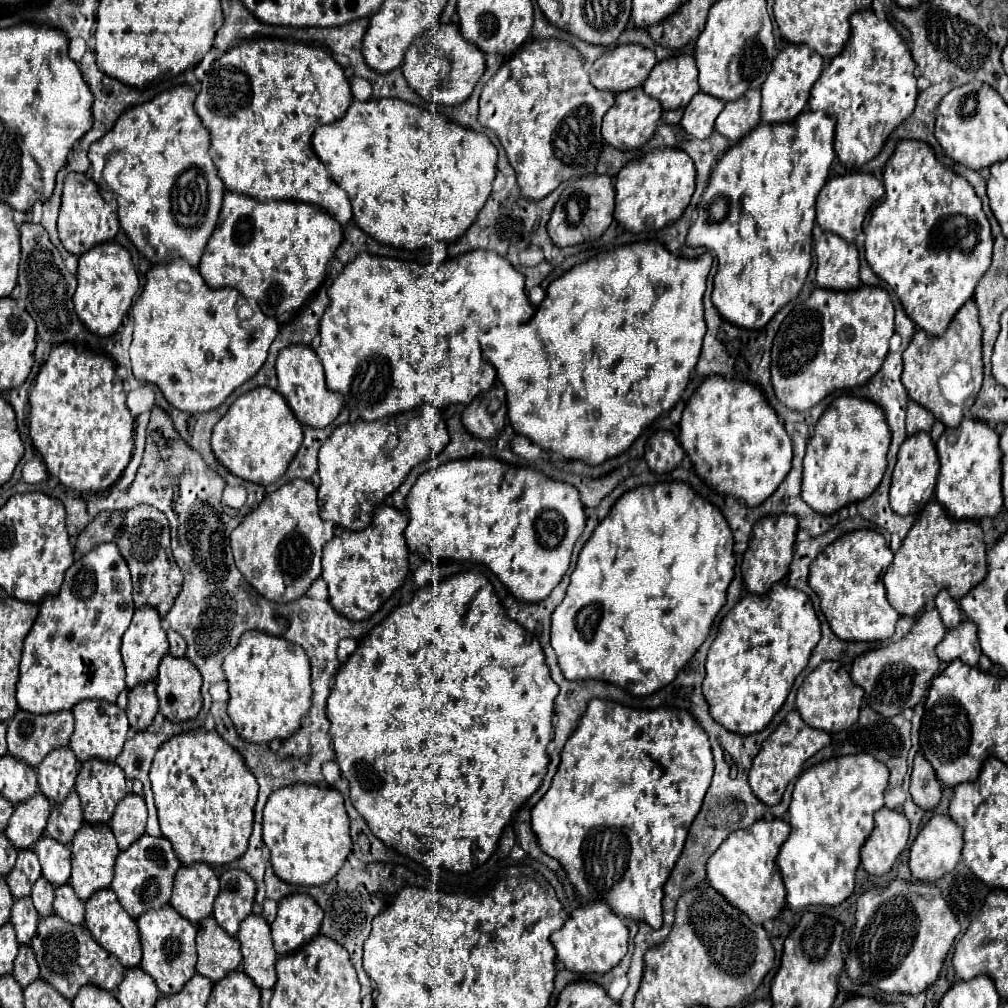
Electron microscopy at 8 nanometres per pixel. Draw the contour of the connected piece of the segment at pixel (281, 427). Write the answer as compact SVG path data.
M255 387L237 397L229 411L213 427L211 437L211 449L217 461L221 461L233 475L257 485L275 483L287 471L301 443L301 423L289 411L283 395L269 387Z

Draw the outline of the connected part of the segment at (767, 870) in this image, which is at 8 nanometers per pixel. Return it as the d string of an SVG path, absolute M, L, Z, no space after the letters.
M761 819L747 829L731 833L707 861L707 881L731 905L739 907L753 923L775 919L785 907L785 885L781 881L775 857L789 835L789 823L783 819Z

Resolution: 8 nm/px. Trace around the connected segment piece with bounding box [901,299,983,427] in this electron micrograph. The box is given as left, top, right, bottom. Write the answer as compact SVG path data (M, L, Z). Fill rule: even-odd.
M969 299L959 313L955 315L955 319L951 321L951 325L947 327L947 331L941 337L925 337L925 331L917 331L913 335L913 341L909 343L909 347L903 353L903 373L901 373L901 381L905 385L905 389L909 391L909 397L913 401L917 401L919 405L923 405L927 411L931 411L935 415L935 419L939 419L941 423L945 423L945 427L959 427L965 411L971 409L971 405L975 403L975 397L981 389L981 381L983 381L983 363L981 363L981 327L979 327L979 315L977 315L977 305L973 299ZM959 361L965 361L971 365L971 381L973 381L973 391L965 397L965 401L961 403L951 403L939 387L941 377L945 377L951 367Z

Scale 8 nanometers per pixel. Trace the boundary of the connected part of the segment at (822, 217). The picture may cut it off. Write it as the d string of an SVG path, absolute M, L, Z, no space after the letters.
M849 173L843 177L833 177L817 195L817 223L823 231L831 231L853 243L863 229L867 211L883 197L883 193L883 183L869 173Z

